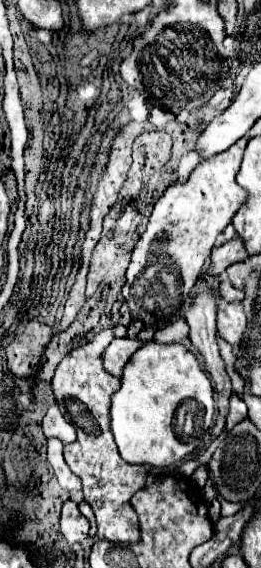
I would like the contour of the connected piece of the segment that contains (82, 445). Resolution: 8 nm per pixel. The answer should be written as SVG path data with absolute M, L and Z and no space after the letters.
M105 329L97 333L89 343L69 351L57 365L57 371L53 375L53 391L59 407L63 409L63 415L71 419L77 429L77 439L65 445L63 453L71 471L83 481L83 499L91 505L97 517L99 535L107 541L135 543L139 541L139 521L129 501L135 491L147 483L149 471L145 465L123 461L109 431L109 403L111 395L119 389L119 379L111 377L103 369L101 355L113 339L113 331Z

